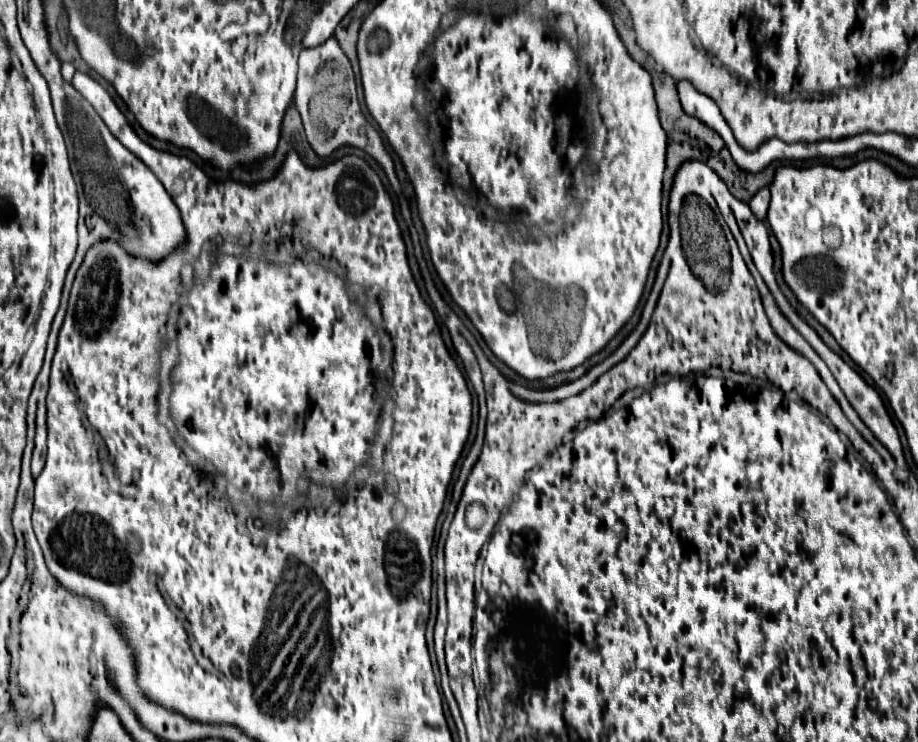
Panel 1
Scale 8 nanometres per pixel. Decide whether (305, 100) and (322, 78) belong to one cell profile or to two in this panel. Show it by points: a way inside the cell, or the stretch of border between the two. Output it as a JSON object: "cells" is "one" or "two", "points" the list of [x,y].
{"cells":"one","points":[[304,99]]}

